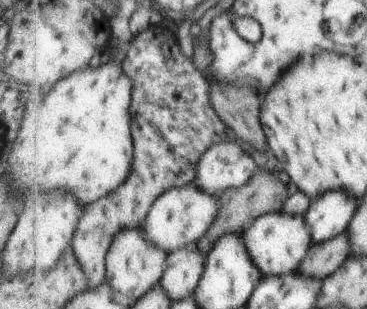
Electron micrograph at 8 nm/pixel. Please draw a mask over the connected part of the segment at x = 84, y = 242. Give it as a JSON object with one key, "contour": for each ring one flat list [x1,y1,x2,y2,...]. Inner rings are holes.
{"contour":[[163,24,152,25,147,31,132,38,130,48,127,51,124,70,134,81,131,111,134,121,132,131,134,137,134,167,126,179,115,191,104,195,96,202,84,207,79,227,77,227,73,249,79,263,84,267,90,277,89,288,96,288,106,281,106,259,115,236,125,228,139,228,150,214,155,201,167,190,181,187,195,181,198,174,198,163,202,161,202,155,211,146,228,139,229,126,215,113,209,97,209,81,201,75,201,71,193,65,192,56,183,55,179,41,175,33]]}

